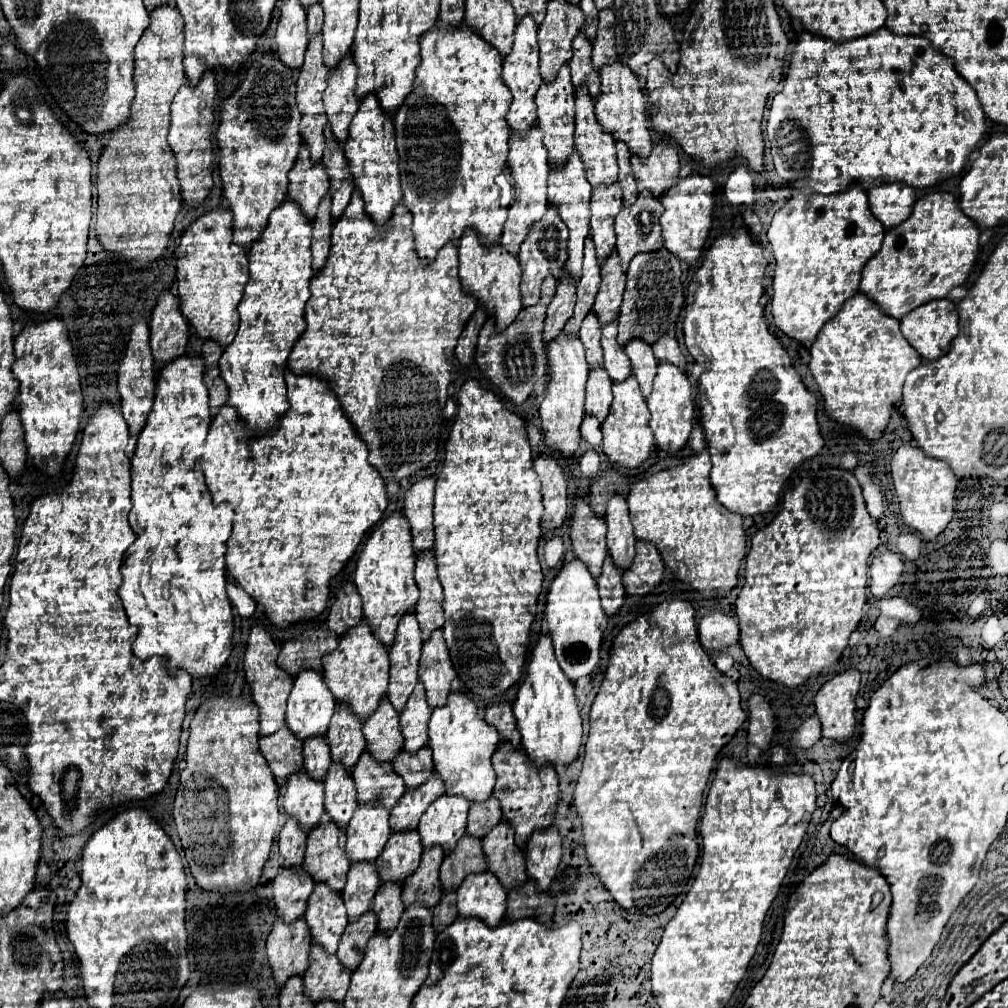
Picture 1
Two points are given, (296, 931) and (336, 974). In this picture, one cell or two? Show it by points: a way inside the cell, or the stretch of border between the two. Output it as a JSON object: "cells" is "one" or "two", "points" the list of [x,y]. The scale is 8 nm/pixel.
{"cells":"two","points":[[303,977],[305,975],[305,972],[307,971],[307,968],[309,967],[309,954],[311,951],[312,944]]}

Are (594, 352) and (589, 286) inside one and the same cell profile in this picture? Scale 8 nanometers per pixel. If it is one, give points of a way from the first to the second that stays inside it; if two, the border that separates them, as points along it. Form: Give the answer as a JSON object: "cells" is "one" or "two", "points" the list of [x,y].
{"cells":"two","points":[[578,336],[583,320],[586,319],[586,317],[590,315],[590,313],[593,311]]}

